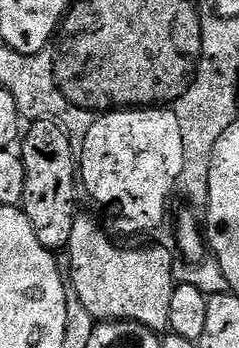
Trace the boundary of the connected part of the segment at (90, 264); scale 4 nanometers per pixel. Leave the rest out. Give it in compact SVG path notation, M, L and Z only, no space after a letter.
M85 214L78 215L67 247L71 260L71 272L69 274L68 271L67 278L72 293L75 298L77 293L76 301L91 312L94 320L137 322L154 332L168 331L171 296L175 287L174 251L170 250L161 246L149 246L146 250L120 250L93 219L85 217Z

